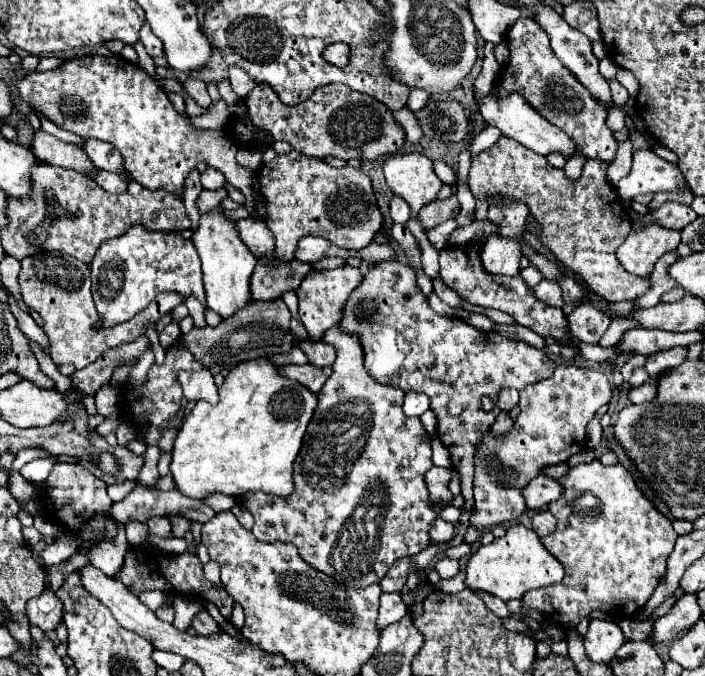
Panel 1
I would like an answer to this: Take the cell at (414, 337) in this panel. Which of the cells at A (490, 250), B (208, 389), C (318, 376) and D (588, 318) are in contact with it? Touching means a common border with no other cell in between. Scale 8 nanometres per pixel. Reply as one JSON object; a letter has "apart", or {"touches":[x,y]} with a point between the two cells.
{"A":"apart","B":"apart","C":"apart","D":"apart"}

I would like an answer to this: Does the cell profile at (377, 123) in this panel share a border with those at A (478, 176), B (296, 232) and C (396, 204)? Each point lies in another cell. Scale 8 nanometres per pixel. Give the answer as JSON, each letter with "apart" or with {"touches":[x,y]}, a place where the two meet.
{"A":"apart","B":{"touches":[307,155]},"C":"apart"}

